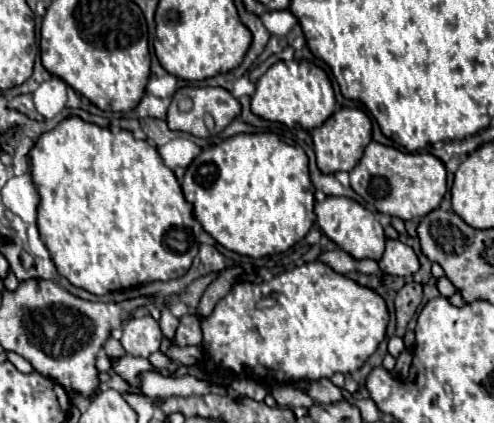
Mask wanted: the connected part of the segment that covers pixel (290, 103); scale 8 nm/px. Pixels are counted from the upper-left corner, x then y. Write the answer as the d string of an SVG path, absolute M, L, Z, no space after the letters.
M278 61L274 63L256 83L256 91L252 95L252 113L268 119L284 123L286 127L302 127L314 129L326 121L334 113L336 99L332 83L326 71L310 61Z

